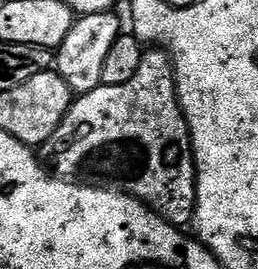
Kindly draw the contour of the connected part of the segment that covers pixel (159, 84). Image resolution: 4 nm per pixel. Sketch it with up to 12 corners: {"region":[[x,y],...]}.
{"region":[[149,49],[126,84],[79,95],[38,157],[195,219],[176,73]]}

